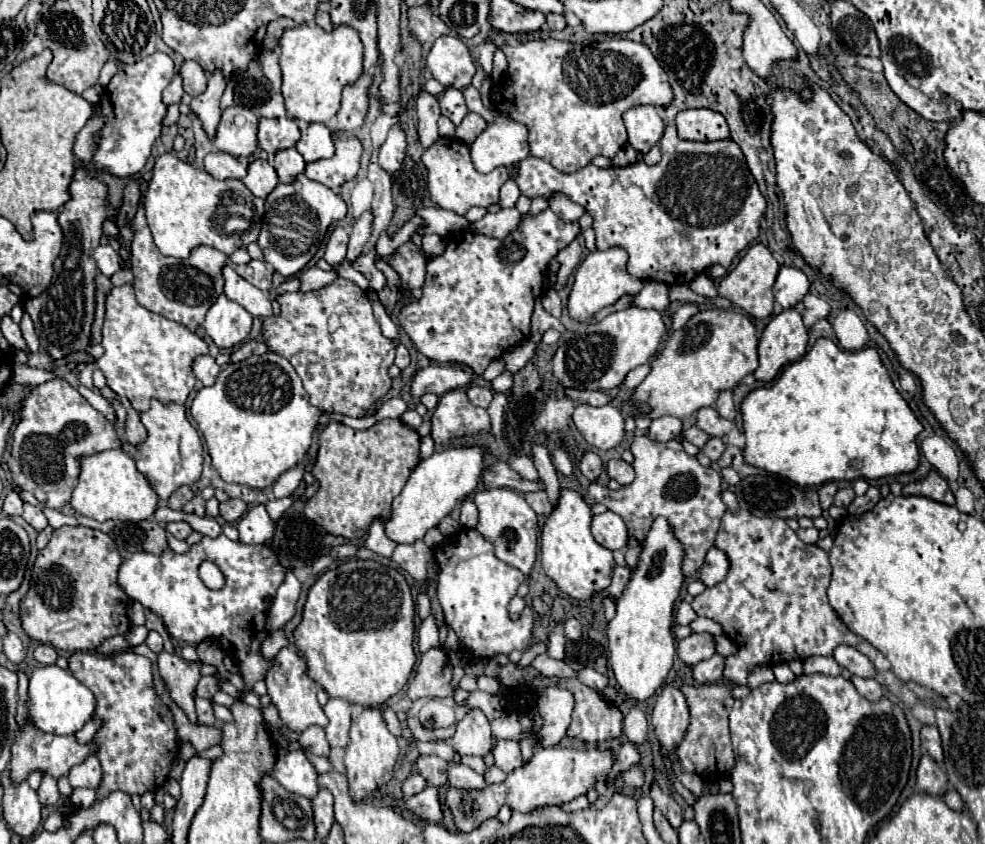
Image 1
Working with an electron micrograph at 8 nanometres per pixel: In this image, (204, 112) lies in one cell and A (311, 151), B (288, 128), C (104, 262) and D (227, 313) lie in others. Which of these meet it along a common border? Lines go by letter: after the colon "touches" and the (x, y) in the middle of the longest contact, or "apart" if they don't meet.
A: apart
B: apart
C: apart
D: apart

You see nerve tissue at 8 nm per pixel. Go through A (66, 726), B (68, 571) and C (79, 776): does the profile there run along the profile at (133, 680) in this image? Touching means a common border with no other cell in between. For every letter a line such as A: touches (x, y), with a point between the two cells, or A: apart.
A: touches (86, 687)
B: touches (81, 651)
C: touches (101, 770)

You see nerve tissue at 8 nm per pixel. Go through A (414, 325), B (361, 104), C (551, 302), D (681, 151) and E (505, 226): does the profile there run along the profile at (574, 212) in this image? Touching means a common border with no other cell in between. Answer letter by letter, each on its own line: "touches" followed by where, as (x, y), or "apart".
A: touches (561, 217)
B: apart
C: apart
D: touches (570, 199)
E: apart

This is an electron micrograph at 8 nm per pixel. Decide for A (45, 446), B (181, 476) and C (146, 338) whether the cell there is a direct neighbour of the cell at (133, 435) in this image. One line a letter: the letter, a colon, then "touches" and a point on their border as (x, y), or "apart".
A: touches (125, 417)
B: touches (145, 428)
C: touches (132, 406)

